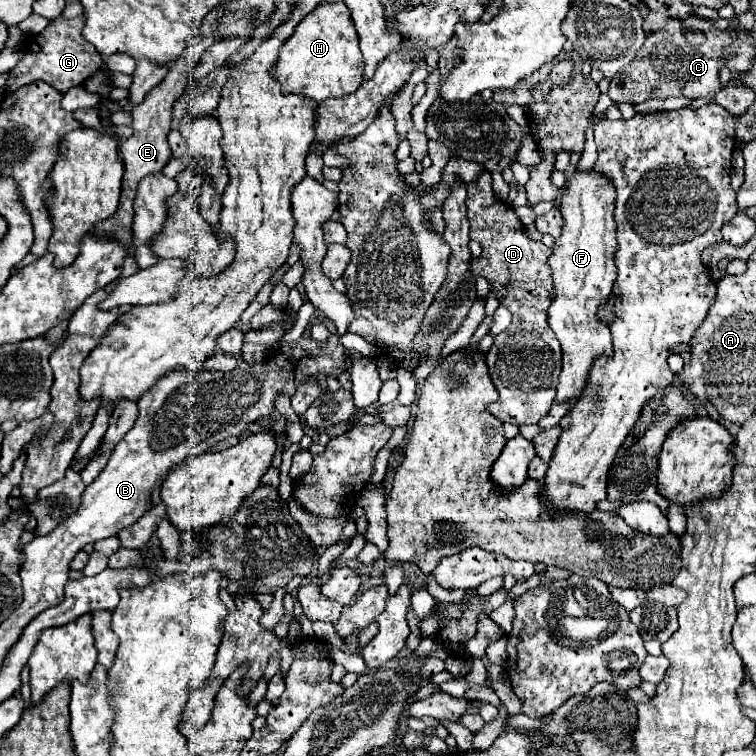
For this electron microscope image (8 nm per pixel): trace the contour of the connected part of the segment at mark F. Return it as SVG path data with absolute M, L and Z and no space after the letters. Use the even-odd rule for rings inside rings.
M596 172L574 174L570 178L568 190L562 194L562 234L556 238L556 246L548 260L554 278L554 300L548 308L548 326L556 334L562 346L562 372L556 388L556 404L568 404L570 400L578 400L584 394L584 386L588 386L588 374L592 370L592 362L600 356L612 356L612 332L608 324L598 320L598 310L608 302L612 294L612 284L616 280L616 264L612 254L616 252L616 222L614 222L614 186L608 178L602 178Z

